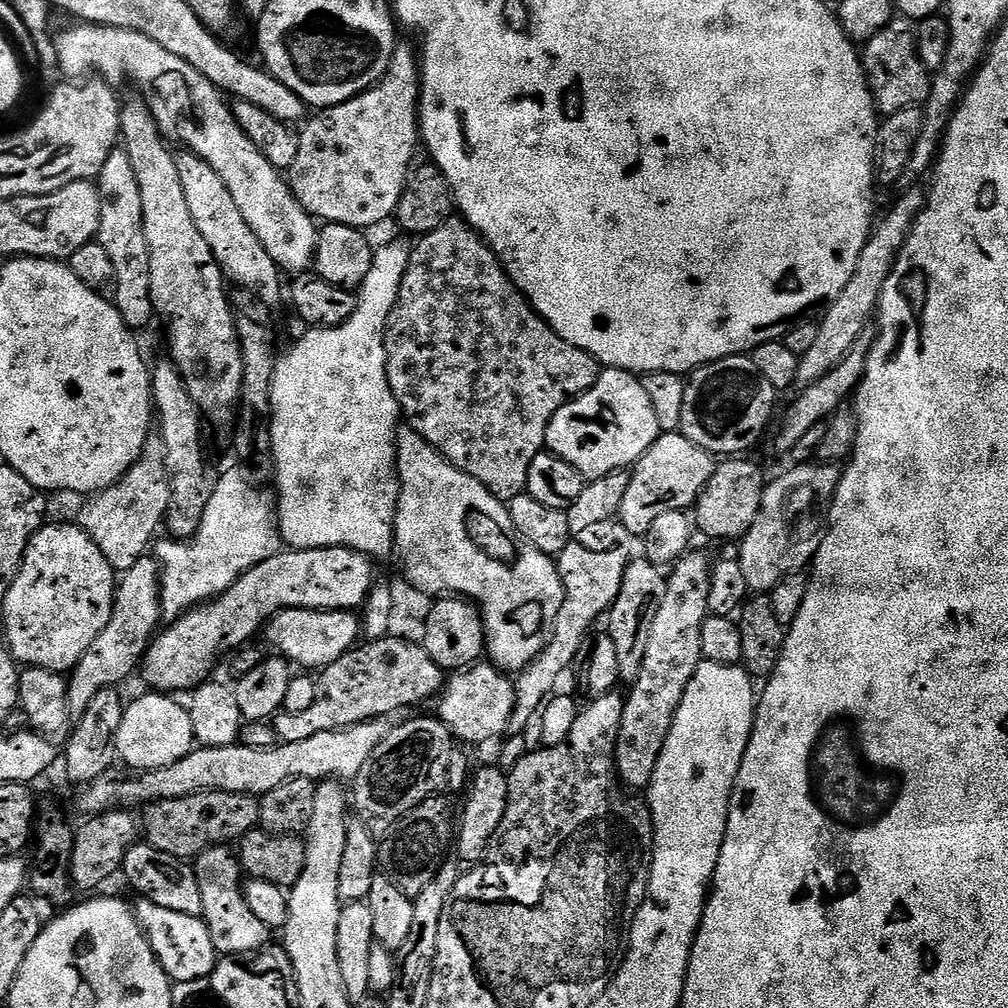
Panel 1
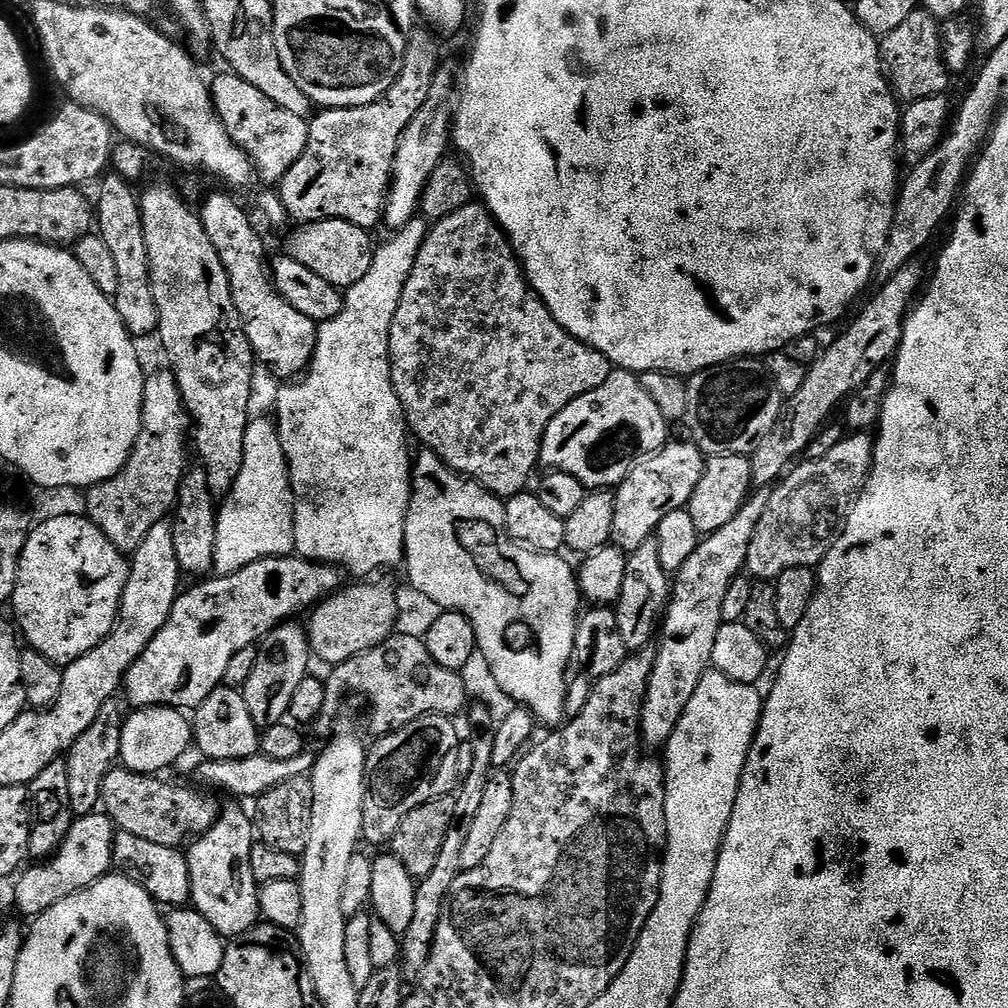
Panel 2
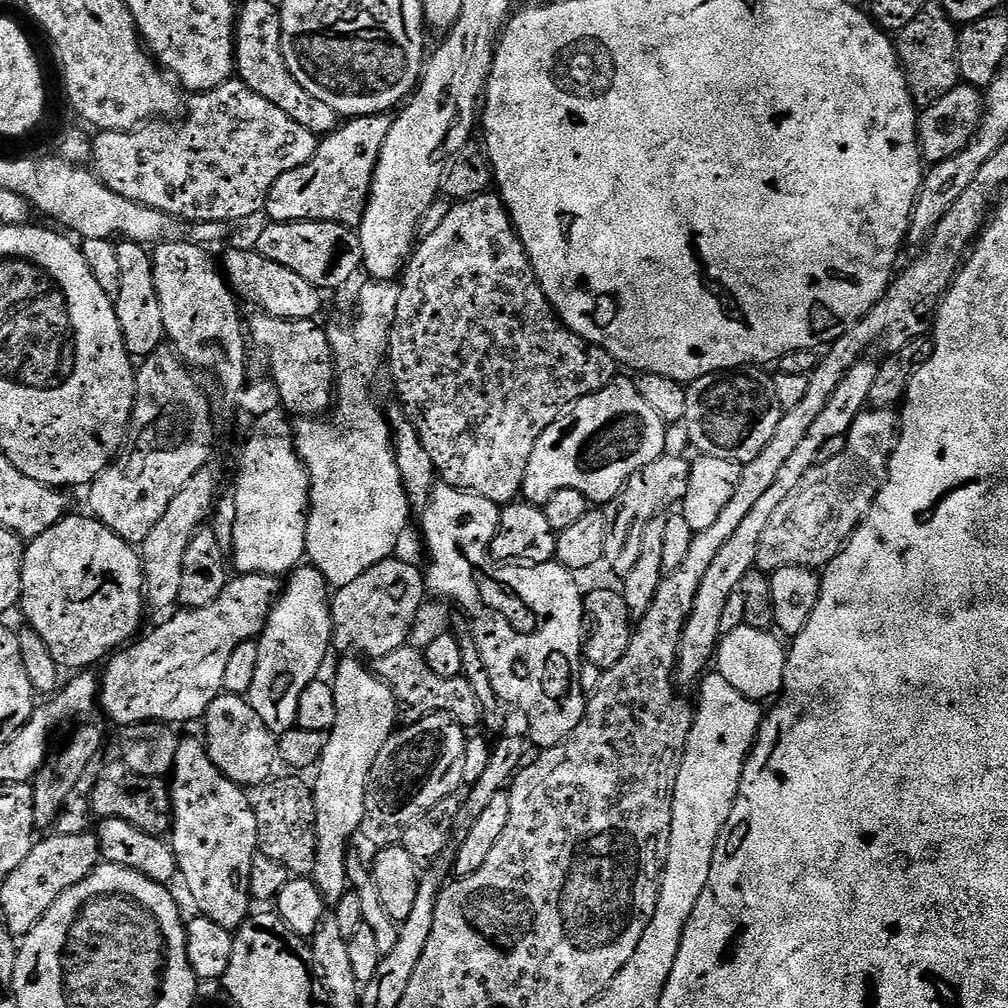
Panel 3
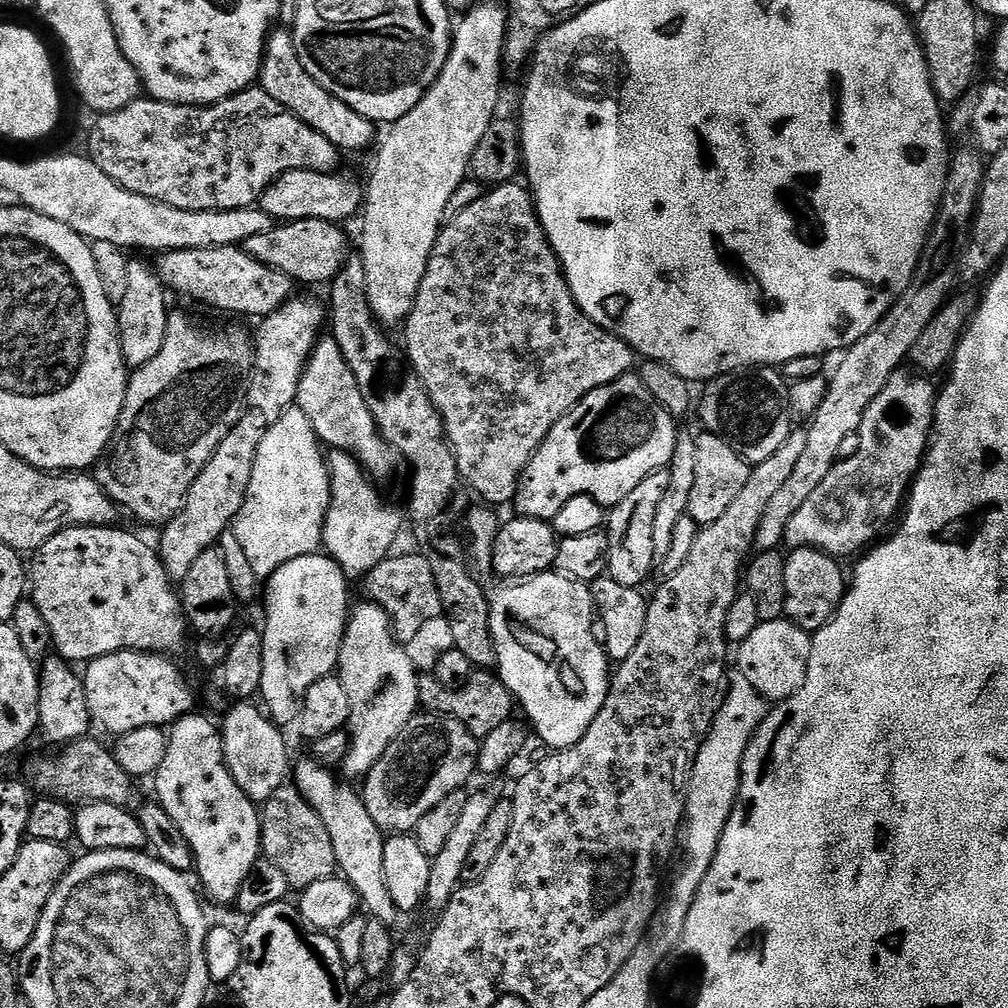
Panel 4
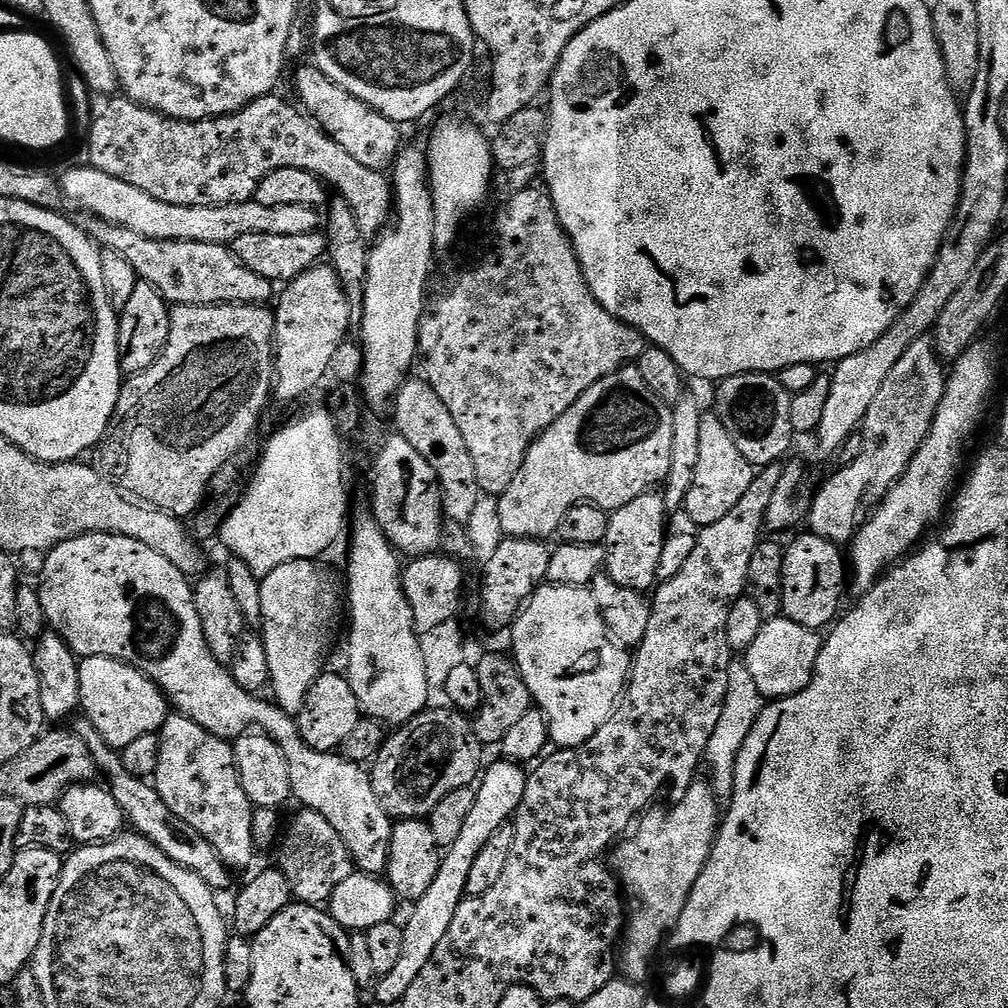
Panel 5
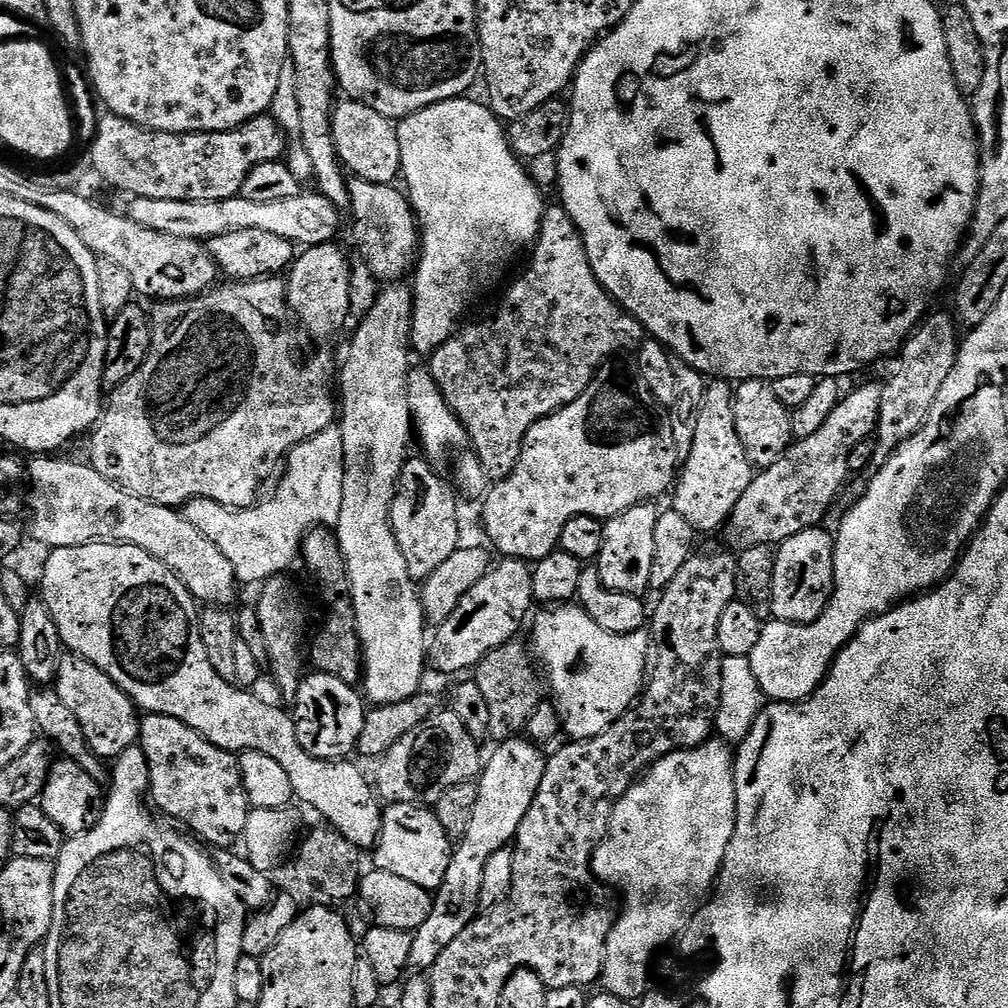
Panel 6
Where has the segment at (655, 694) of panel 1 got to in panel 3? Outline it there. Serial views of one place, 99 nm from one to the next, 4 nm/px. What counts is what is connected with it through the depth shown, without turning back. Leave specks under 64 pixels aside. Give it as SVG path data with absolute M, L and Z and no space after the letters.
M865 358L859 360L848 371L846 378L842 378L838 390L834 390L834 394L830 394L830 402L826 402L826 410L822 410L822 414L818 414L818 419L815 420L814 426L810 426L806 438L802 438L798 450L794 450L793 456L782 466L778 479L770 486L770 490L766 490L766 494L762 494L760 501L754 502L750 514L746 514L745 521L738 526L738 530L734 530L730 542L726 542L726 546L722 546L718 558L714 558L714 562L698 590L696 608L688 620L688 625L684 627L684 638L680 642L678 661L679 679L699 681L705 675L709 665L713 663L722 635L723 612L726 610L730 596L743 585L746 574L756 568L758 550L762 536L766 534L766 526L769 525L770 518L778 511L778 506L794 490L798 490L798 482L802 482L802 478L806 478L808 471L821 463L822 446L826 446L826 442L830 442L830 438L847 436L861 412L869 407L870 390L873 389L874 382L878 379L879 370L880 364L877 361Z

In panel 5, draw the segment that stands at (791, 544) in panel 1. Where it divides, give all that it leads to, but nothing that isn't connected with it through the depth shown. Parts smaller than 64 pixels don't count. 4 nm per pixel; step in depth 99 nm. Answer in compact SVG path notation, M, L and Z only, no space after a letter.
M925 338L914 342L898 363L886 382L882 382L882 390L878 390L870 410L866 414L862 425L864 437L864 449L854 462L847 466L837 467L837 472L820 488L820 493L812 500L812 509L807 509L806 524L810 527L811 535L821 536L830 542L841 546L847 545L860 531L860 527L868 521L868 517L876 511L876 508L886 498L886 494L902 478L902 474L910 466L914 454L918 454L920 443L928 437L928 431L932 429L932 423L936 421L936 411L944 397L944 385L946 383L946 368L942 363L931 339Z

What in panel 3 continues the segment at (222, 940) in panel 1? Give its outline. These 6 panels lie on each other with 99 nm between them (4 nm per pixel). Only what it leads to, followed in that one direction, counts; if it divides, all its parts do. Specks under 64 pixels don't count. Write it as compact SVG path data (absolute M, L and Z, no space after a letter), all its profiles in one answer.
M181 739L178 750L176 751L176 760L173 762L170 769L170 791L172 793L172 826L170 832L170 843L174 854L176 855L176 867L179 875L184 876L184 880L188 883L188 892L192 895L192 900L197 904L199 911L206 918L210 918L214 922L218 922L218 926L235 930L248 919L250 909L253 907L254 901L250 893L250 866L254 862L254 858L258 855L260 847L260 839L258 838L258 818L256 817L256 809L250 796L247 796L245 789L241 785L235 784L229 776L224 774L219 769L214 761L212 755L208 752L208 745L203 739L200 740L187 740Z

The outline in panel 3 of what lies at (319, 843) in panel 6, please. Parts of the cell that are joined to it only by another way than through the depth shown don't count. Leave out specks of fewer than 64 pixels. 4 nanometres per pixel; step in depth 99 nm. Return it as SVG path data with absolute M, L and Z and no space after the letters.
M288 774L263 785L254 796L254 807L258 818L259 851L282 862L289 873L304 878L316 871L316 798L314 788L296 774Z

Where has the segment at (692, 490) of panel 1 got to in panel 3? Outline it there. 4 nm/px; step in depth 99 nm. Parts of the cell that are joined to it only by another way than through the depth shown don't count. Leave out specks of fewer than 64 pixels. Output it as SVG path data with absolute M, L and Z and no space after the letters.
M671 454L658 457L654 462L650 462L650 466L642 466L642 470L638 470L629 478L628 485L618 497L618 503L615 505L616 517L611 517L608 529L606 556L621 568L621 573L627 574L634 562L638 562L638 557L642 555L642 538L646 538L646 526L650 526L652 519L661 515L671 500L683 501L689 478L689 461Z

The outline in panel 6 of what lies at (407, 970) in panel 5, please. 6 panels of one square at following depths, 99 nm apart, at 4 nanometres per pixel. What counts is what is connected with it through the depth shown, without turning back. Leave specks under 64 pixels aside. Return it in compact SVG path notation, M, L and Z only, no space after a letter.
M513 738L495 745L492 757L487 757L478 777L480 793L478 803L474 806L474 818L470 818L470 827L466 834L455 845L450 866L446 870L446 878L440 888L435 889L430 918L415 929L410 948L409 969L416 974L427 973L438 962L438 954L470 926L474 911L480 899L482 886L482 870L486 870L486 862L498 850L509 847L516 839L518 826L522 826L522 818L526 818L526 810L530 810L530 802L534 802L534 794L538 794L538 786L542 786L542 774L546 763L545 753L540 753L531 739Z

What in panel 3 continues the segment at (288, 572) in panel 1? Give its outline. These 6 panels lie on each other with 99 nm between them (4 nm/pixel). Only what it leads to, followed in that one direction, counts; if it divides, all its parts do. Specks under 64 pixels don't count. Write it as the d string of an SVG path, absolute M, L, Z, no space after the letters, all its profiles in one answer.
M245 572L229 579L224 593L212 604L201 608L185 607L185 612L177 611L171 620L157 623L157 628L145 640L137 639L121 647L107 661L108 670L104 676L102 674L98 701L102 712L104 708L105 714L119 726L153 722L181 726L187 720L199 721L208 713L208 707L224 692L226 665L230 663L230 654L234 654L234 650L238 650L242 642L259 637L268 624L268 616L279 600L281 591L282 584L277 577Z

